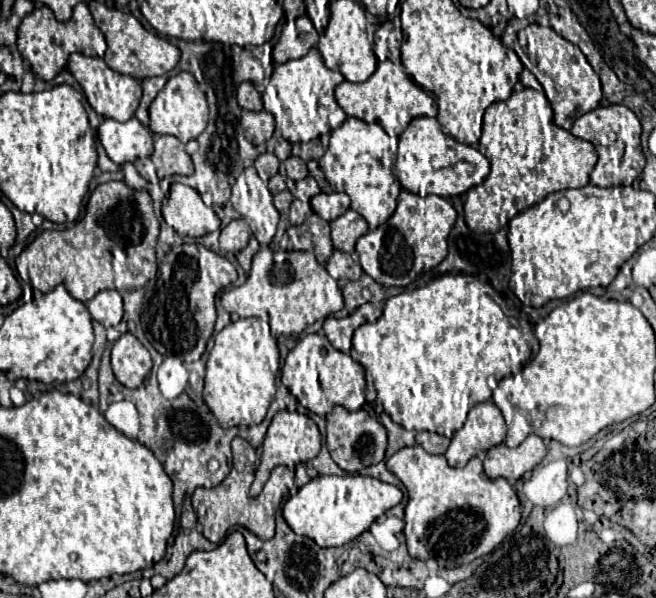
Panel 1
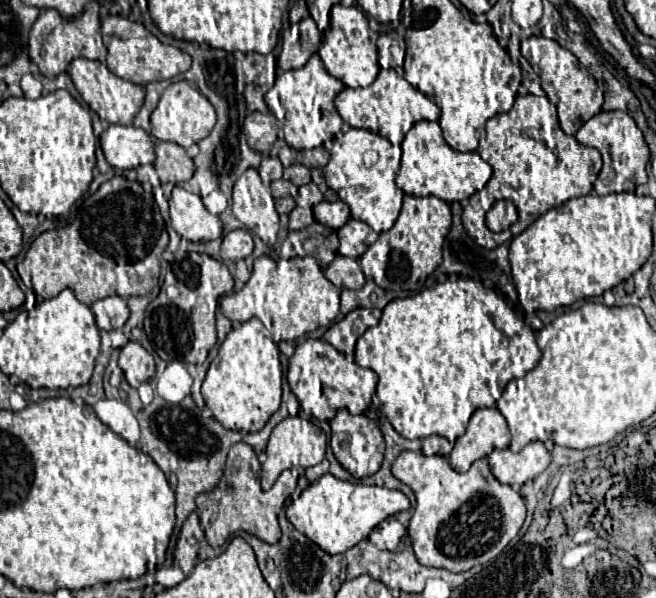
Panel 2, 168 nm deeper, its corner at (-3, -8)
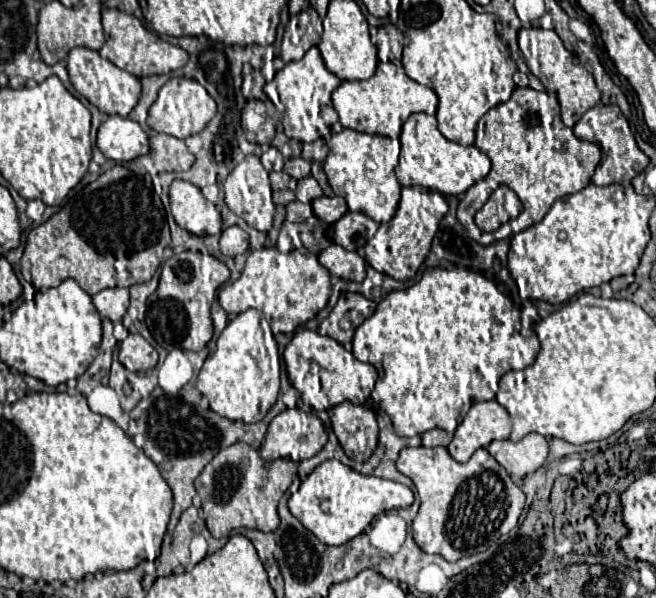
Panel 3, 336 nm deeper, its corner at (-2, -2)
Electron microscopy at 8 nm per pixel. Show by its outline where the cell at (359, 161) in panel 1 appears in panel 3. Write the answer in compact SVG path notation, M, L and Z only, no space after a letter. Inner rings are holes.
M342 129L327 144L329 153L324 159L324 171L334 193L346 199L350 211L366 213L376 223L388 223L396 213L402 189L394 175L401 149L399 139Z

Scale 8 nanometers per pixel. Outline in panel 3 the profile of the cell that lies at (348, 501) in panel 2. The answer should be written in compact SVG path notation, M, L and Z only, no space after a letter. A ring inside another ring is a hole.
M328 459L302 481L296 495L290 497L288 507L290 513L300 519L300 523L322 543L344 545L346 541L360 535L378 513L404 509L412 503L414 495L406 485L374 475L362 475L338 459Z

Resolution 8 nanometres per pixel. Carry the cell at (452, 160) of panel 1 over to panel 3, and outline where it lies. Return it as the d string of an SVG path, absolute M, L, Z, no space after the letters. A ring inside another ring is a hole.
M414 113L406 119L402 125L400 135L399 163L395 174L400 185L420 185L434 189L442 195L460 195L468 187L472 187L476 181L484 179L490 171L490 159L476 149L474 145L458 145L454 141L448 141L440 131L434 115L428 113Z

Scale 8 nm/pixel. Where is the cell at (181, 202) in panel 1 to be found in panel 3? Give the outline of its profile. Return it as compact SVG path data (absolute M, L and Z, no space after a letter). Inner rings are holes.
M174 179L170 185L170 207L176 223L194 235L216 235L224 229L224 219L216 207L206 201L202 191L182 179Z

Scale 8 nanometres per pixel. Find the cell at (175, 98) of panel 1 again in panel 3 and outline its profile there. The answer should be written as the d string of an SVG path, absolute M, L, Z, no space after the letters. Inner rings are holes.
M172 77L158 91L158 99L154 101L148 113L148 125L158 133L168 133L178 139L186 139L190 135L200 133L206 127L206 123L214 117L214 113L216 113L216 101L198 81L186 77Z

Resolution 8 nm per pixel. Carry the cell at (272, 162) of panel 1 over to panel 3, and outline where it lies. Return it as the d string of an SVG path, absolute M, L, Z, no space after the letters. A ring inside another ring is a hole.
M270 147L266 153L262 153L260 159L267 171L282 171L284 168L284 158L276 147Z

